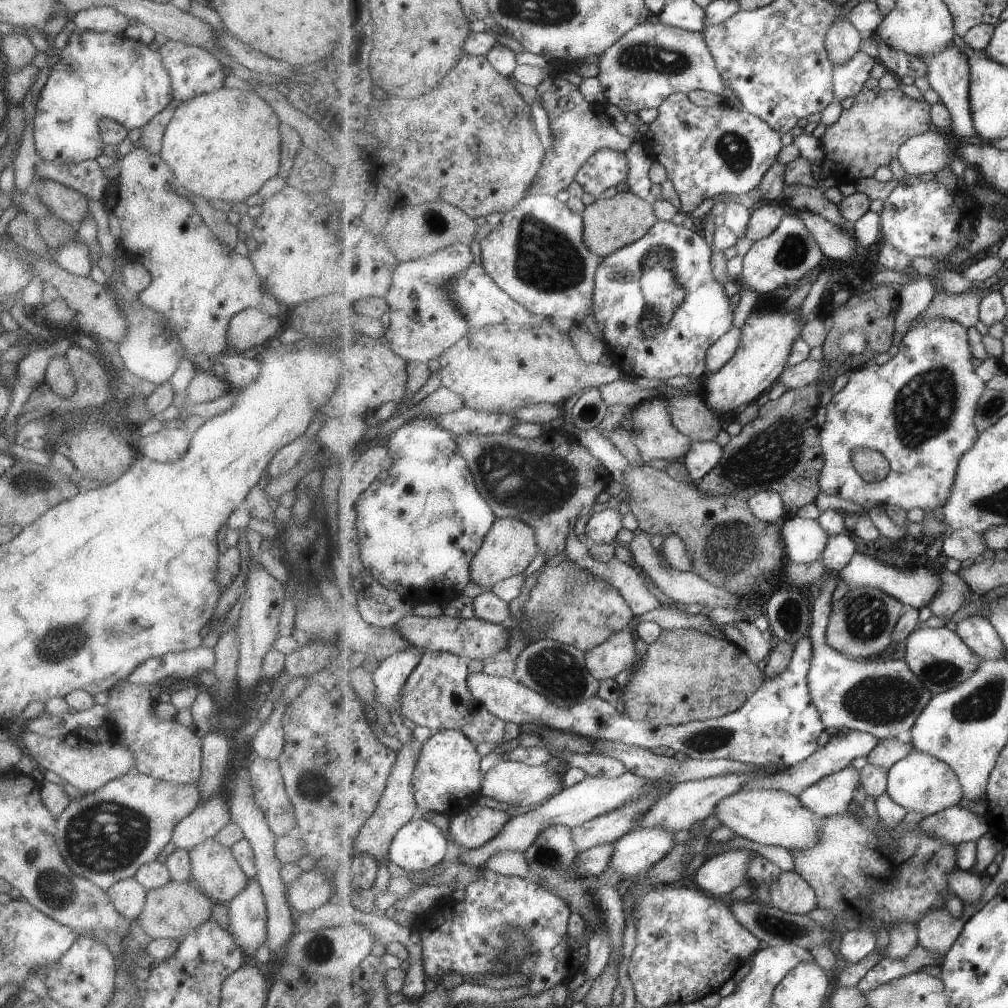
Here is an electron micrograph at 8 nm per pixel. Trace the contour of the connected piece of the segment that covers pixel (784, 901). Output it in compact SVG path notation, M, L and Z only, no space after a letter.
M784 871L771 889L772 906L789 913L807 915L819 907L817 890L799 871Z

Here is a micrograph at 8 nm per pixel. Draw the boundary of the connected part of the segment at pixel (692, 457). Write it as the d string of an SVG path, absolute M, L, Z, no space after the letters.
M715 440L696 441L693 444L693 449L684 458L684 462L688 465L695 483L708 476L720 464L724 453L725 448Z

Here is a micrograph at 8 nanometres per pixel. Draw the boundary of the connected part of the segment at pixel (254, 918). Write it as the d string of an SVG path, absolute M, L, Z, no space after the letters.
M249 879L244 890L241 890L230 902L228 932L235 938L237 945L245 952L250 961L255 960L255 952L258 946L264 945L267 937L267 906L258 879Z

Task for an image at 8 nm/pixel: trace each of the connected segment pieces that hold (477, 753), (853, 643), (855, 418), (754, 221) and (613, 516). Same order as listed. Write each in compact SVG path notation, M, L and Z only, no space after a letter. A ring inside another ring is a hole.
M458 729L437 731L424 744L414 781L420 808L451 817L476 805L485 785L486 774L482 772L485 748Z
M871 586L849 588L845 596L834 605L827 630L830 646L857 659L870 660L885 655L893 646L894 631L908 611L908 605L885 590Z
M936 317L935 319L924 321L921 325L916 325L902 341L899 353L895 357L892 357L885 365L867 363L861 369L852 371L848 384L839 393L835 394L831 402L827 405L827 420L821 427L823 451L826 457L825 469L821 474L823 492L872 508L880 506L886 508L892 505L905 508L906 510L922 508L926 512L930 510L938 512L939 509L946 506L949 498L952 496L961 460L969 450L974 448L974 445L981 437L982 432L977 425L977 412L980 399L984 396L986 389L988 389L988 382L984 382L978 376L978 370L976 370L976 364L974 364L974 354L972 354L972 344L970 344L970 332L968 332L967 326L964 326L960 321L942 317ZM862 448L879 450L890 459L891 473L888 475L888 478L875 483L868 482L864 478L863 474L855 465L855 454L858 449Z
M776 202L759 204L754 210L744 236L754 242L765 239L781 225L783 218L788 214L788 210L789 208Z
M618 509L595 513L586 528L586 542L588 545L612 544L619 538L622 529L624 518Z

